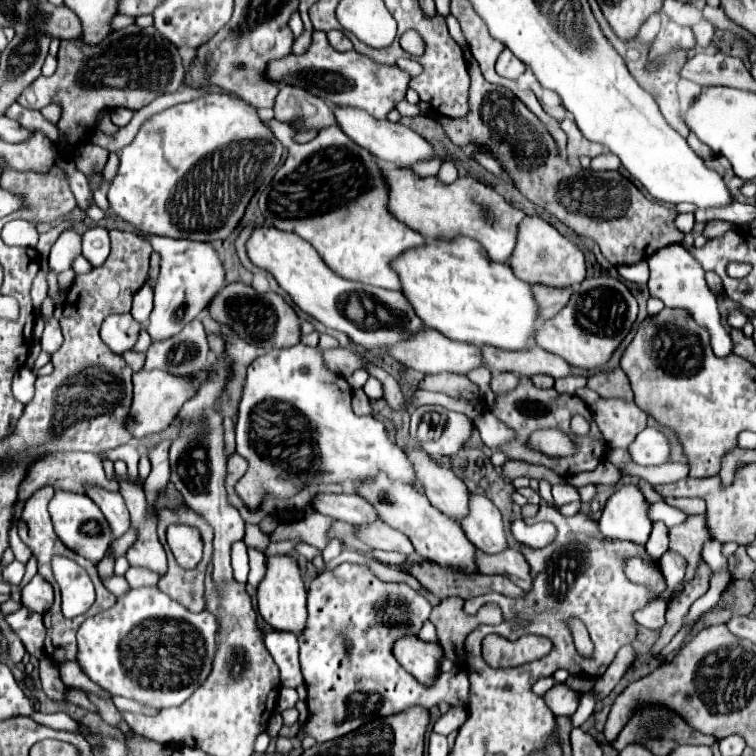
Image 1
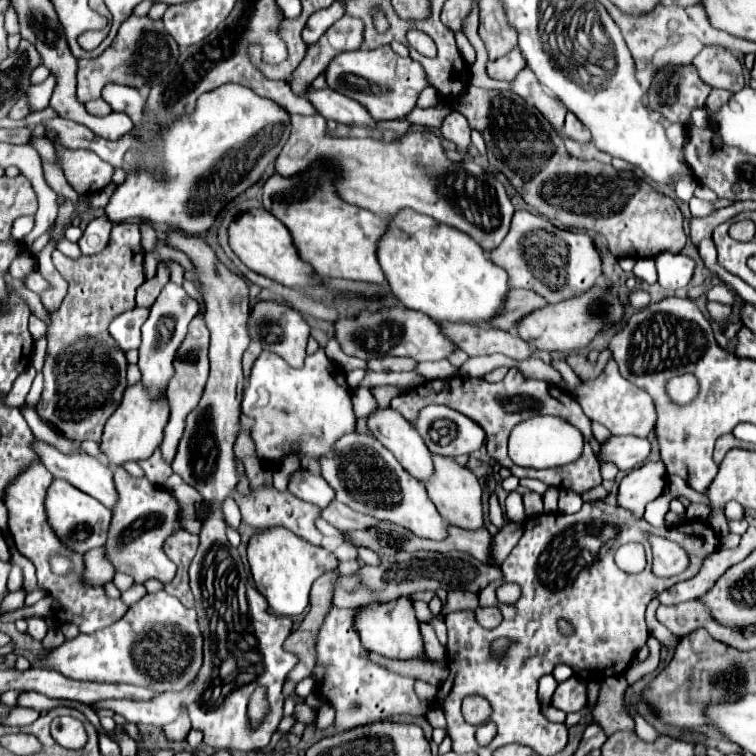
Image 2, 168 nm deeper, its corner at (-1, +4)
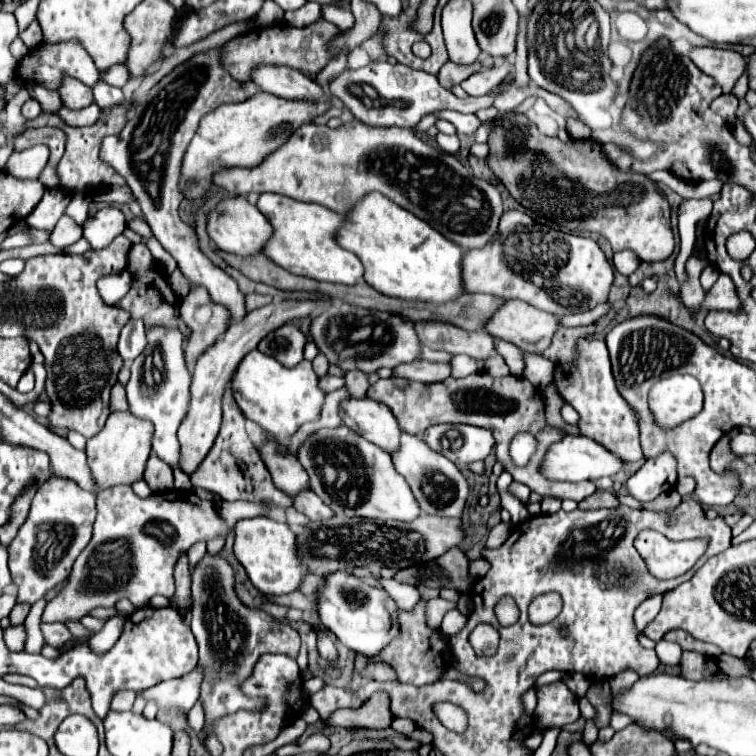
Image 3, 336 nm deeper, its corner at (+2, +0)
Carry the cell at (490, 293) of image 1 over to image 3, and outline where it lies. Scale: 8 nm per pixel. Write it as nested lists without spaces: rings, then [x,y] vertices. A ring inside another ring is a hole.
[[[380,193],[364,195],[336,231],[336,243],[352,251],[364,265],[364,281],[376,291],[426,303],[446,303],[462,295],[464,249],[440,235],[428,223],[404,211]]]

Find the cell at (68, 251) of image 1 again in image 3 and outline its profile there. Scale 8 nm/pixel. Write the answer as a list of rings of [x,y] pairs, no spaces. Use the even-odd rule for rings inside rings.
[[[62,215],[52,231],[50,243],[58,249],[66,249],[68,245],[76,243],[80,237],[82,237],[82,227],[74,219],[70,219],[68,215]]]

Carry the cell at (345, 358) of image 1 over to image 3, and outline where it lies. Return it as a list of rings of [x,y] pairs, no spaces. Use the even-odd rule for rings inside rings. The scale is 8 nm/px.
[[[412,361],[398,365],[394,369],[394,375],[420,381],[420,383],[434,383],[434,381],[444,381],[452,373],[450,363],[430,363],[430,361]]]

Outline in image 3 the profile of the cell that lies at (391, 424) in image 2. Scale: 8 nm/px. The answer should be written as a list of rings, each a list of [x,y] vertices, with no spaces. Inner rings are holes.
[[[344,399],[340,403],[340,419],[346,427],[376,443],[384,451],[396,451],[400,441],[400,427],[392,411],[374,399]]]

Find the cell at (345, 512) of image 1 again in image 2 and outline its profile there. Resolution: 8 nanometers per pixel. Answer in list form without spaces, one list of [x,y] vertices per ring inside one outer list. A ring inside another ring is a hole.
[[[297,471],[291,475],[289,479],[289,491],[307,501],[307,503],[313,503],[317,507],[327,507],[331,501],[335,501],[335,491],[331,491],[331,485],[325,483],[323,477],[317,477],[317,475],[311,475],[309,471]]]

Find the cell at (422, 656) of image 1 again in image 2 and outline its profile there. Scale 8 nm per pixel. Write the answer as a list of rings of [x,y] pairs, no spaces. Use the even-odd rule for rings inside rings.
[[[399,597],[389,603],[375,603],[375,607],[367,607],[355,619],[355,629],[361,635],[363,647],[379,653],[389,659],[421,659],[425,655],[423,635],[419,629],[419,621],[415,617],[413,605],[409,597]]]

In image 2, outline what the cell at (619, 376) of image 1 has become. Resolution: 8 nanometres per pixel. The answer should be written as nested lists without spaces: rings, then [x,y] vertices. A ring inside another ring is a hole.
[[[605,349],[605,351],[601,351],[599,353],[599,359],[597,359],[597,363],[589,363],[583,355],[569,355],[567,357],[567,363],[569,363],[569,367],[579,375],[579,379],[581,381],[591,381],[591,379],[597,379],[599,375],[601,375],[601,371],[603,371],[603,367],[607,365],[607,361],[611,359],[611,351],[609,349]]]

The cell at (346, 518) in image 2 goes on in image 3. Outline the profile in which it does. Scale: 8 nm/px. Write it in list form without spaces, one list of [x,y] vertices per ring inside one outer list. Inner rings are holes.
[[[300,491],[300,495],[294,495],[292,501],[294,501],[294,509],[304,513],[310,521],[324,521],[332,517],[332,509],[324,505],[314,491]]]

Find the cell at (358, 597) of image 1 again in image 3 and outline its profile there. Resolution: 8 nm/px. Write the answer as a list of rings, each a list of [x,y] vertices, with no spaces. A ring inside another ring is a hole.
[[[430,599],[428,601],[428,605],[426,605],[426,617],[428,617],[428,625],[430,627],[440,627],[440,623],[442,623],[442,617],[450,611],[450,609],[454,609],[456,607],[456,603],[452,603],[452,601],[444,601],[444,599]]]

